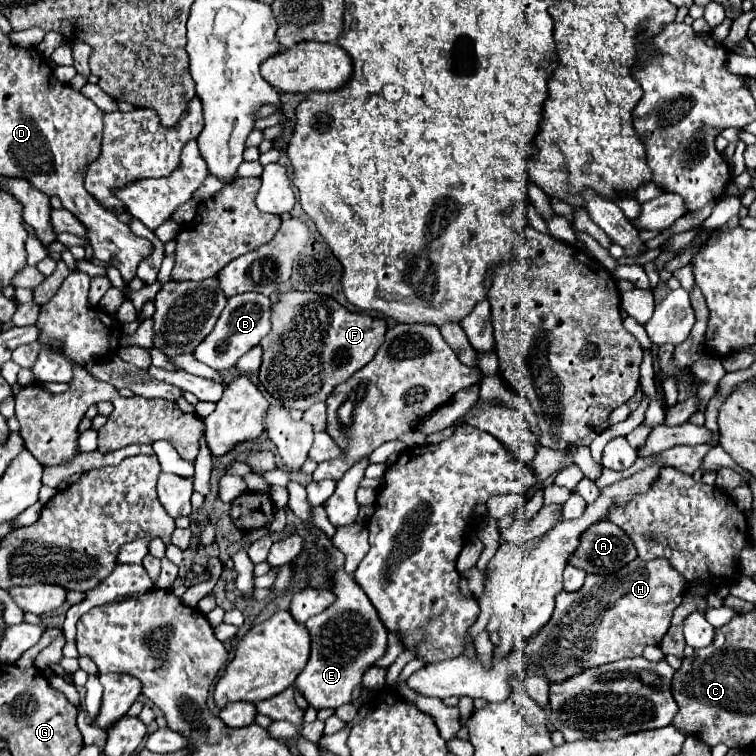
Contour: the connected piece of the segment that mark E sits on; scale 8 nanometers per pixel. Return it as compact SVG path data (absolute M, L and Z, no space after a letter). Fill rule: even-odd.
M334 548L330 556L330 576L334 580L336 602L328 608L328 618L310 618L306 628L312 636L310 660L306 668L298 674L294 688L302 692L306 702L316 708L338 708L352 700L352 692L362 684L364 672L376 664L386 654L388 646L388 630L380 622L376 608L368 602L368 596L360 586L342 570L344 554Z

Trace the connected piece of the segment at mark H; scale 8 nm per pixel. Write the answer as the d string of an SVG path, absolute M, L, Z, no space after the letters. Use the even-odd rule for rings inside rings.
M636 558L628 566L618 570L616 574L588 576L580 590L560 592L556 596L554 616L540 630L540 634L536 634L524 644L522 642L518 644L520 646L518 652L522 652L522 658L526 664L524 674L544 674L550 680L564 680L586 668L616 662L626 656L642 656L644 646L662 642L664 634L670 628L672 612L680 606L686 588L688 586L684 576L678 570L674 570L668 562L664 562L664 558L656 558L650 562Z

